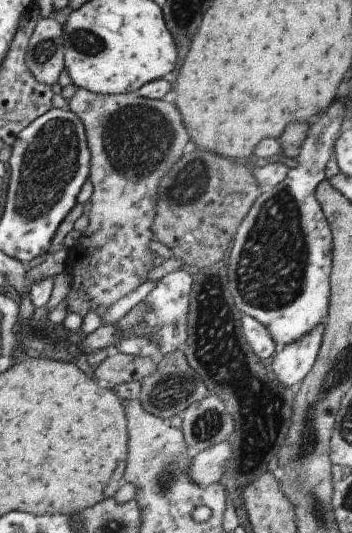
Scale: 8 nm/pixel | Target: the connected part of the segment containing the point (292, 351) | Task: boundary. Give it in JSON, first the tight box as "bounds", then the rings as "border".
{"bounds":[270,324,324,388],"border":[[[318,324],[299,340],[278,348],[270,358],[271,370],[282,388],[296,387],[310,371],[321,344],[324,324]]]}

